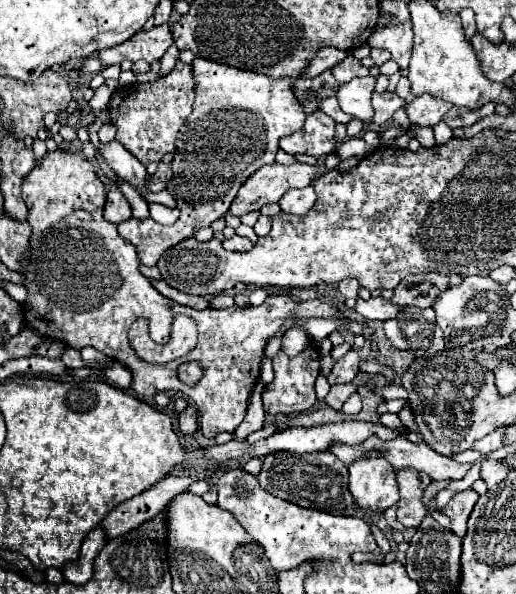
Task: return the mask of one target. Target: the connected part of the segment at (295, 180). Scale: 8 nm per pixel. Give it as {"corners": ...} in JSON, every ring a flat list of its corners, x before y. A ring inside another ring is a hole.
{"corners":[[295,161,293,165,265,165,241,185,237,197,231,203,231,213,239,217,247,211,259,211,267,203,277,203,287,189,311,185,317,171,319,165,299,161]]}

